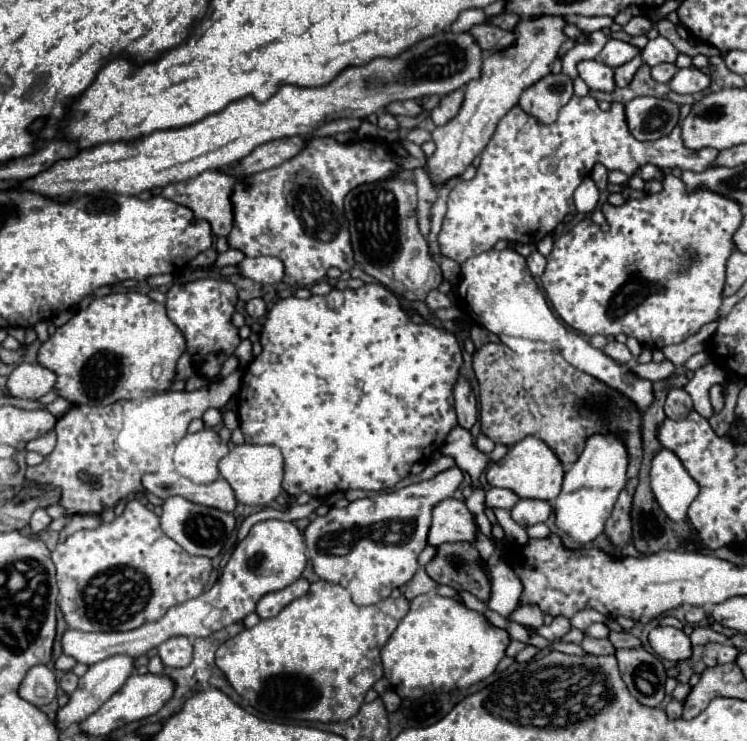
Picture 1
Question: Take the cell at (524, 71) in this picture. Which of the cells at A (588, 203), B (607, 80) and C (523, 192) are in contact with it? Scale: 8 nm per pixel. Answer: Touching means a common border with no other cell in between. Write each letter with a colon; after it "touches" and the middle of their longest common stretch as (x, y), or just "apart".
A: apart
B: apart
C: touches (496, 126)

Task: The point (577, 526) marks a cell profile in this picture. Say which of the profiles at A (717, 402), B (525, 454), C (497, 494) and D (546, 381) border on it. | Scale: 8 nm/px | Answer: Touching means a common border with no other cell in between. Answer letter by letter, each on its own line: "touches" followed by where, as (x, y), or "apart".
A: apart
B: touches (561, 484)
C: apart
D: touches (627, 467)

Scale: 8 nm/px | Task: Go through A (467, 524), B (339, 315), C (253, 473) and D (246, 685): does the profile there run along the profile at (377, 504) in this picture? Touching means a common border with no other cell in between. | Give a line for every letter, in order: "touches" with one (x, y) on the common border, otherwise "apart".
A: touches (431, 517)
B: touches (382, 491)
C: apart
D: touches (350, 593)

